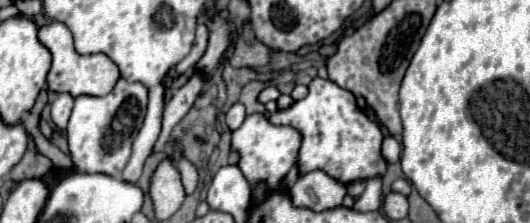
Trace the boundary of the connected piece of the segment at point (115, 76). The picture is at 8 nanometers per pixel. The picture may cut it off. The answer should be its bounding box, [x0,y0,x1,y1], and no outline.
[39,21,119,97]

